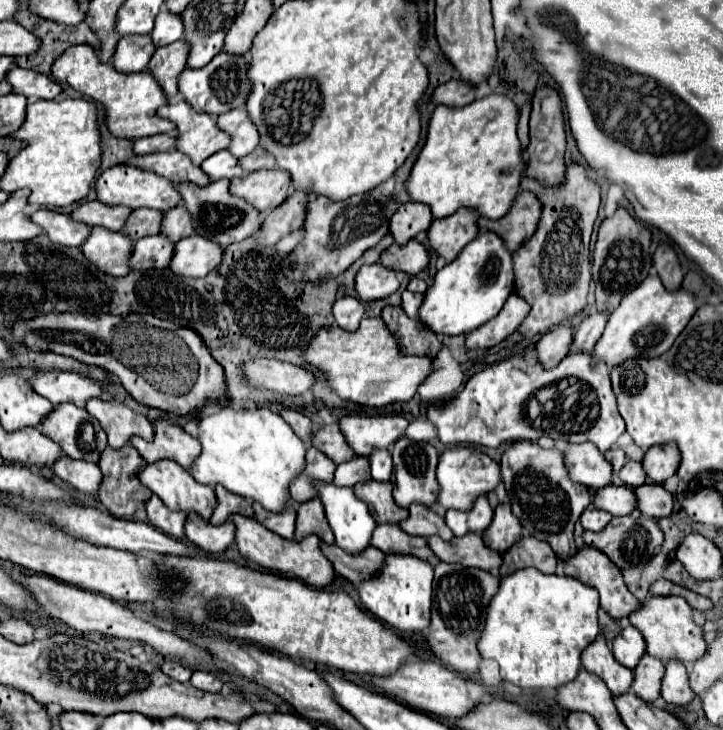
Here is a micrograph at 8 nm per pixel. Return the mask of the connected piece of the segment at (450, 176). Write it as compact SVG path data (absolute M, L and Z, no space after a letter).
M489 95L459 109L435 107L427 141L405 183L411 201L429 205L435 219L447 217L459 207L469 207L487 219L503 217L519 193L527 165L517 139L517 119L519 109L505 95Z

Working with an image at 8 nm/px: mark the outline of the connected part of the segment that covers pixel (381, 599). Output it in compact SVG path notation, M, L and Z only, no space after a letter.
M387 555L381 573L369 581L357 585L363 605L385 625L397 633L421 633L431 621L431 581L433 567L417 557L407 555Z

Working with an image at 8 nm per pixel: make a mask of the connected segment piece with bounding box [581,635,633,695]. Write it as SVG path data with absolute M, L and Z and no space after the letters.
M599 635L595 643L583 651L581 659L583 667L593 675L597 675L599 679L603 679L613 695L623 695L629 691L633 683L633 671L615 661L603 635Z

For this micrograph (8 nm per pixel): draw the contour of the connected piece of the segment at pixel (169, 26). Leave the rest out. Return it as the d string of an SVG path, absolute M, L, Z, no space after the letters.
M163 9L163 13L159 13L159 17L155 19L155 29L151 31L151 41L155 41L157 47L163 47L181 37L183 37L183 23L181 23L179 15Z

